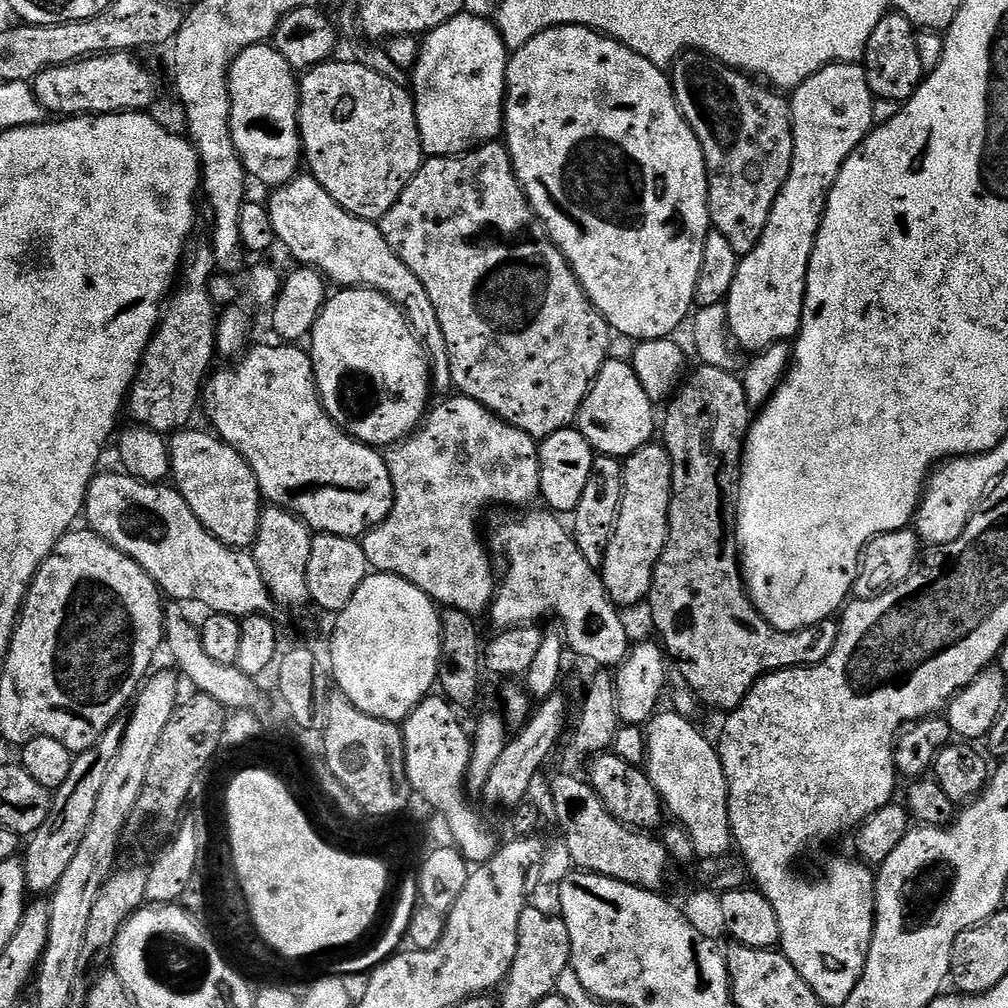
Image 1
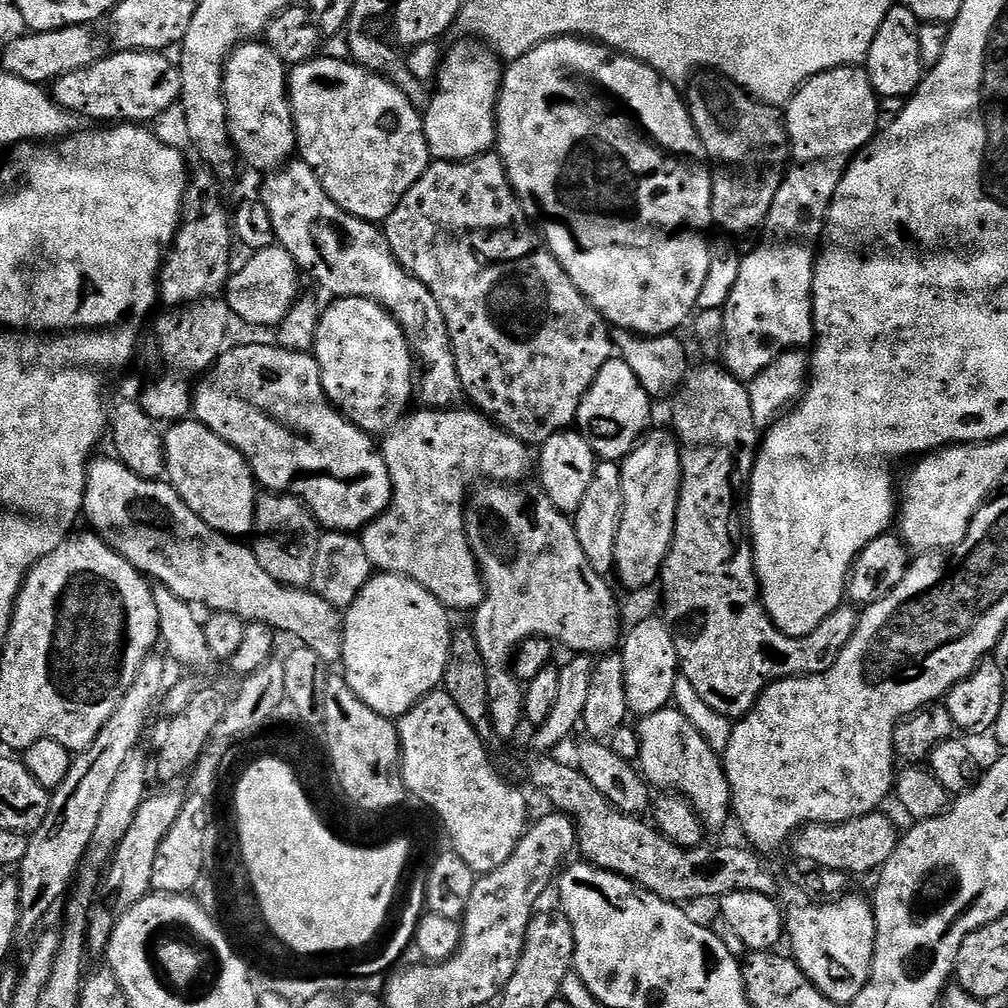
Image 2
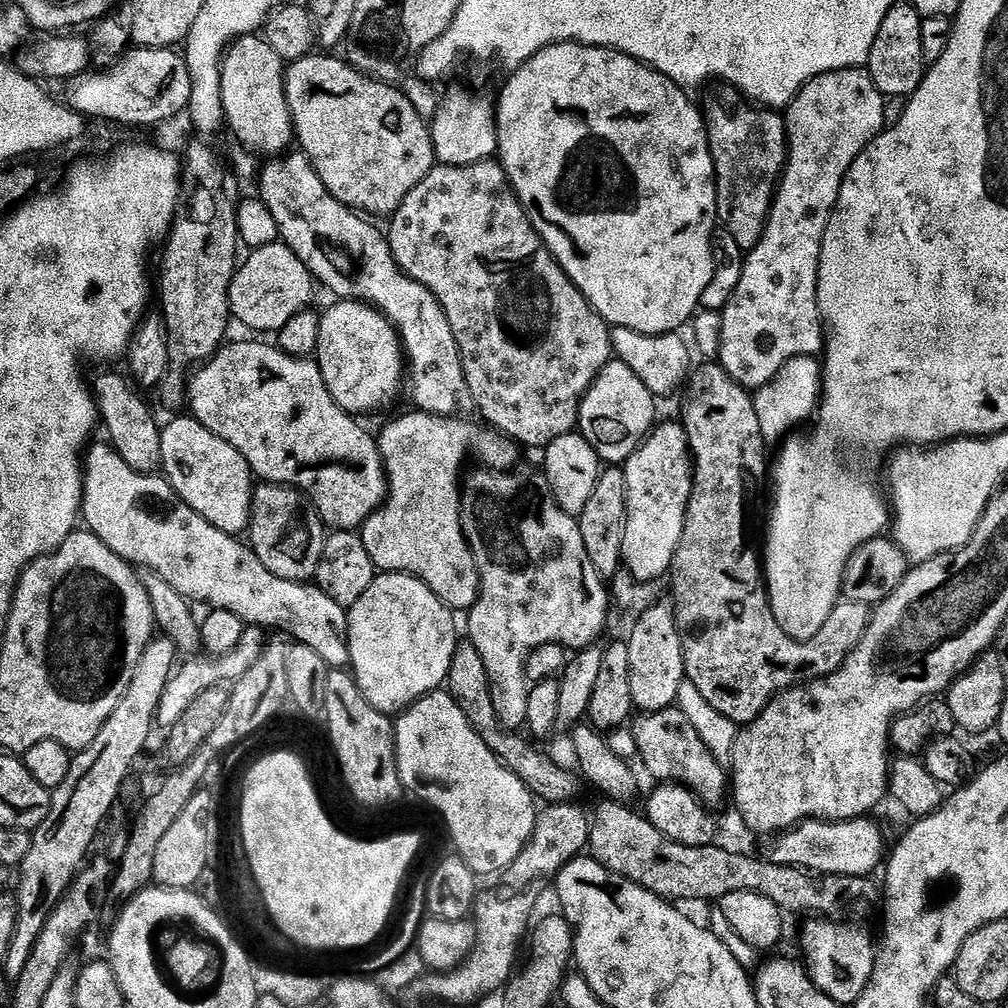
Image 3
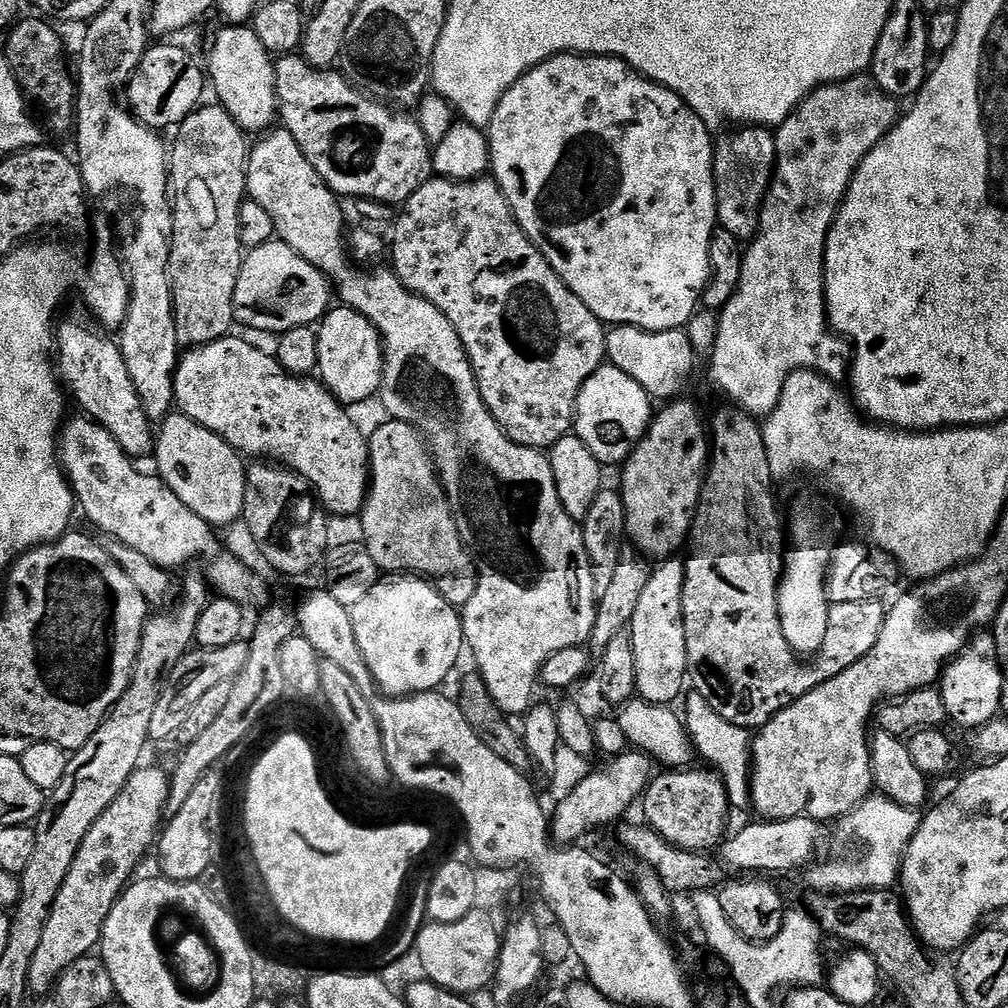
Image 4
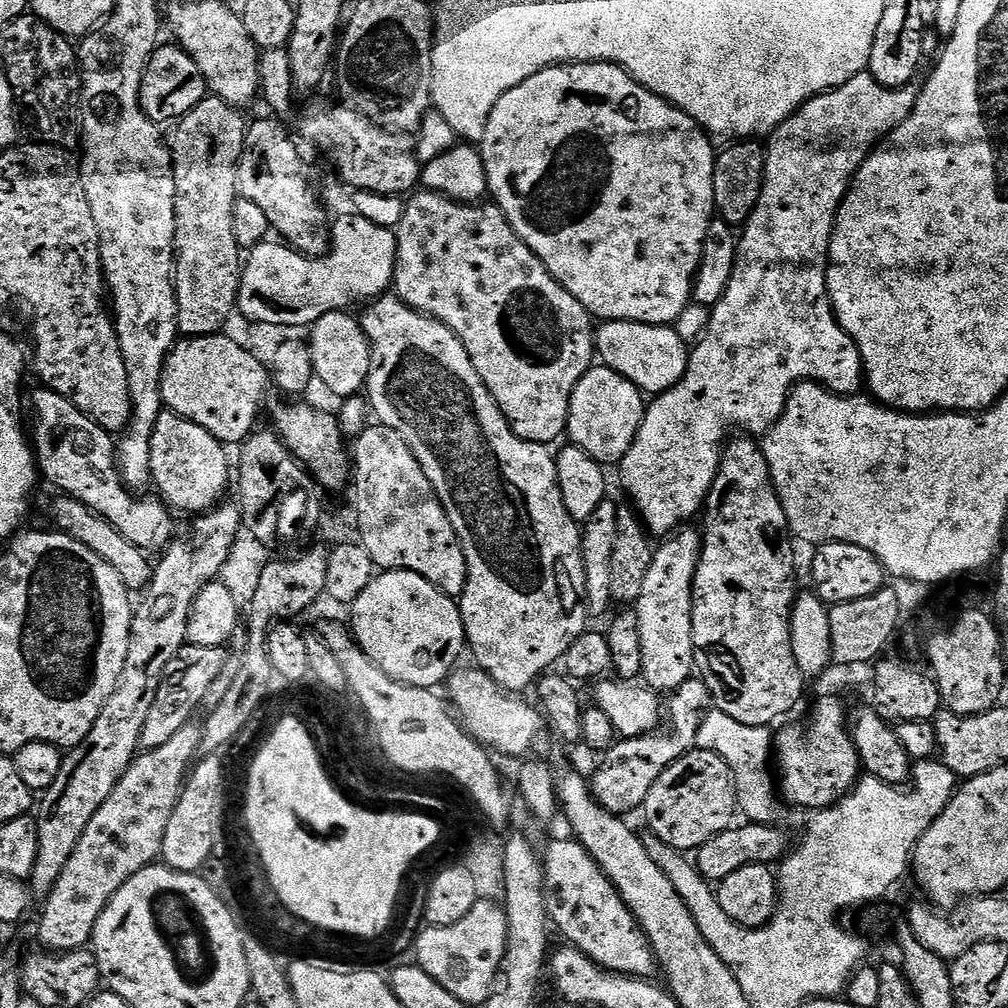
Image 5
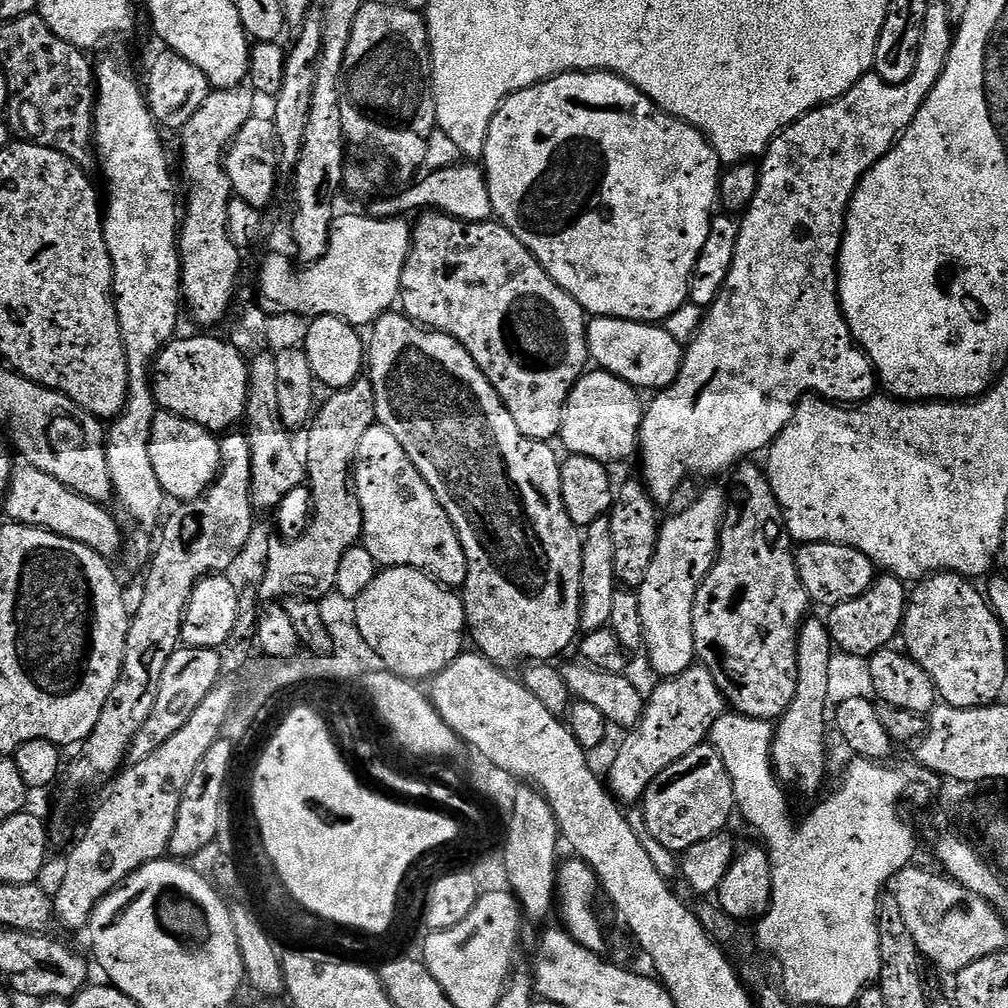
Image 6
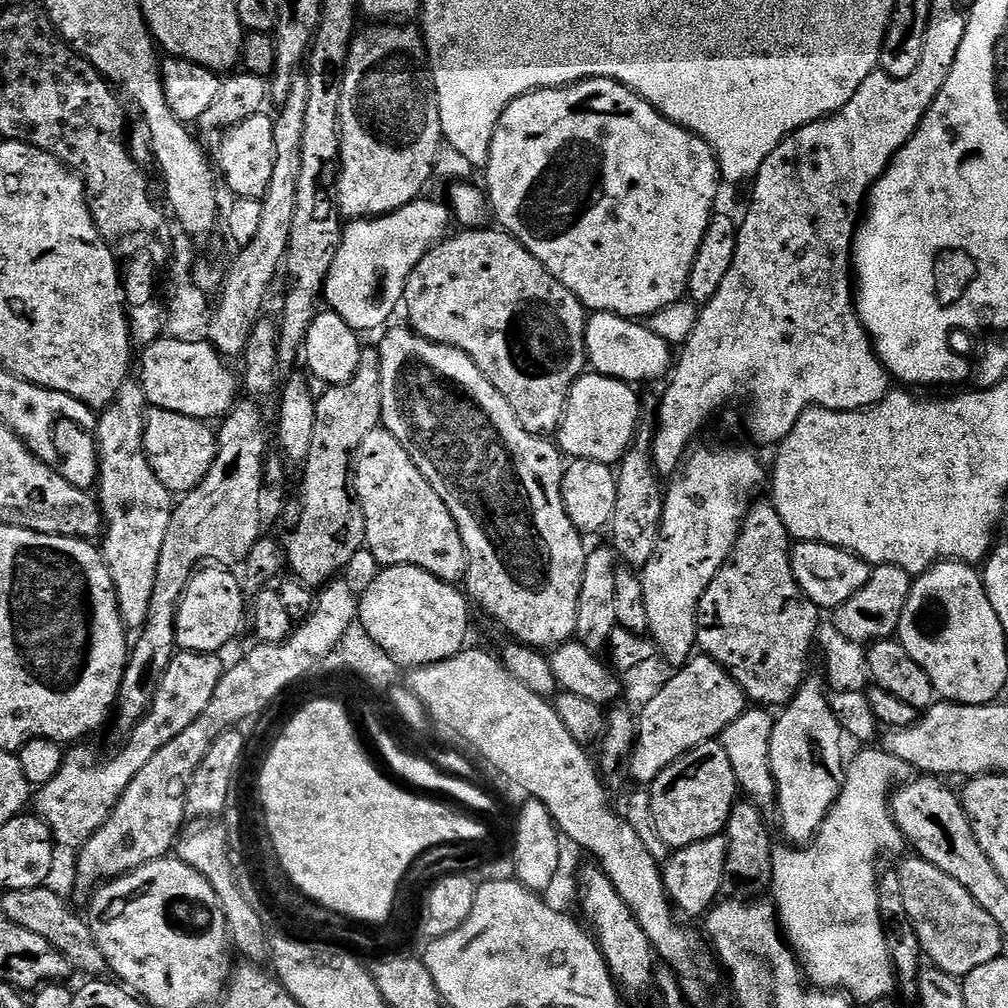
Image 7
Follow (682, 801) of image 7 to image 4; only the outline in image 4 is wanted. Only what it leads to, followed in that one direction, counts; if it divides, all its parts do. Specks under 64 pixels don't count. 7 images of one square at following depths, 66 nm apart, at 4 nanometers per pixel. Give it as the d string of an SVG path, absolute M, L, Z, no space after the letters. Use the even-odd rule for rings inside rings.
M689 766L679 770L661 771L661 776L657 780L655 777L644 790L642 805L644 804L645 817L643 816L643 819L648 827L653 828L663 840L670 842L675 848L685 848L687 852L708 852L715 849L729 831L728 807L730 808L730 801L720 775L707 766L696 767Z

